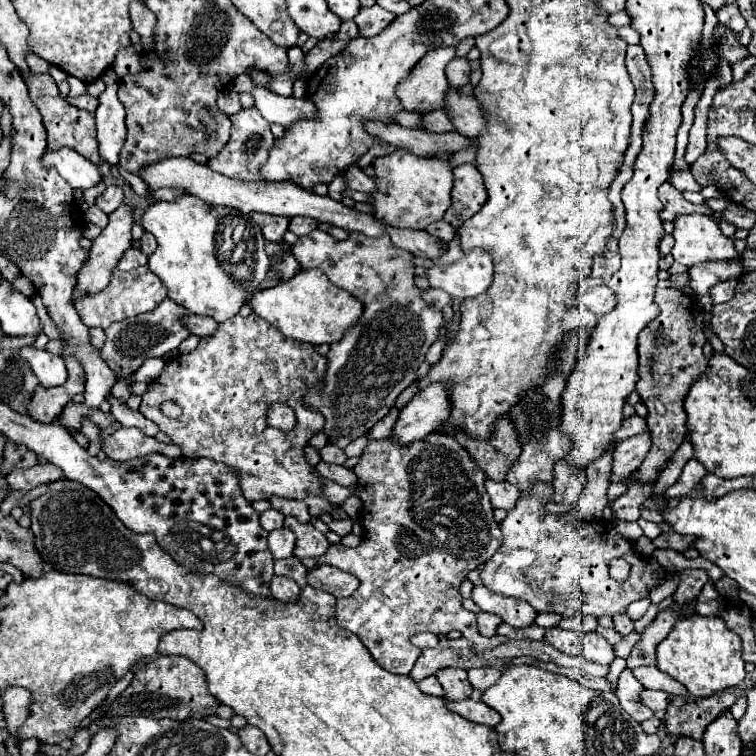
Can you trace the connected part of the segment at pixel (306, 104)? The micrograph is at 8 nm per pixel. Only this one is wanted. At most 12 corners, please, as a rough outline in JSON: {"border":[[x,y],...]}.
{"border":[[253,89],[253,107],[269,123],[287,127],[317,117],[309,99]]}

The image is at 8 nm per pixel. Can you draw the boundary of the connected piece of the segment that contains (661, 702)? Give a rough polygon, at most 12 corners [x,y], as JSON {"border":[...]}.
{"border":[[645,689],[641,701],[651,711],[669,707],[669,693]]}

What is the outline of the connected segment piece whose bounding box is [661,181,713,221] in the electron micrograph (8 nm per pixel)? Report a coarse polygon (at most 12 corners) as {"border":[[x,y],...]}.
{"border":[[663,183],[663,221],[681,213],[713,215],[707,205],[693,205],[669,183]]}

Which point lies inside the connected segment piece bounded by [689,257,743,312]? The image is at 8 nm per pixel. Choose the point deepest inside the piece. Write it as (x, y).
(702, 277)

